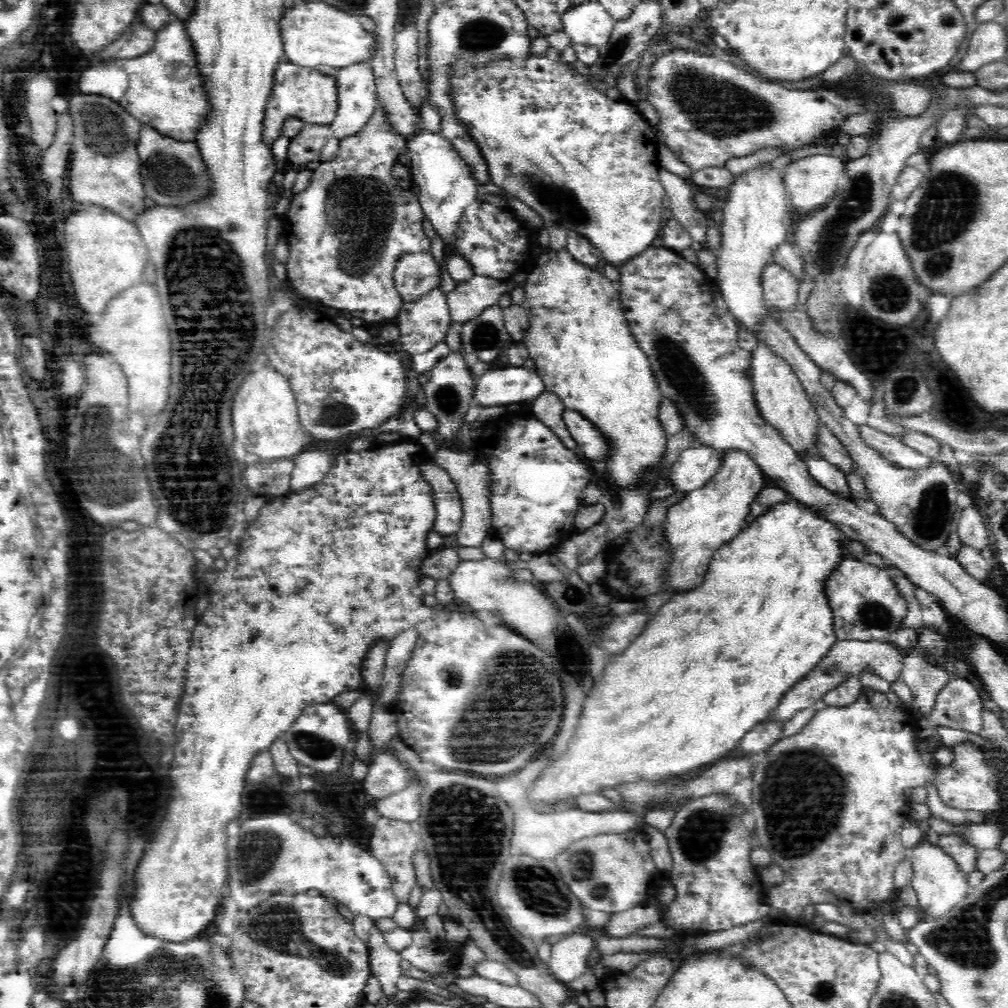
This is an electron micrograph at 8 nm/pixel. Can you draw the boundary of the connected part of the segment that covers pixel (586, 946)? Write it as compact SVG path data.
M580 932L568 934L554 942L546 960L549 973L562 983L574 982L586 969L586 960L592 949L592 938Z

